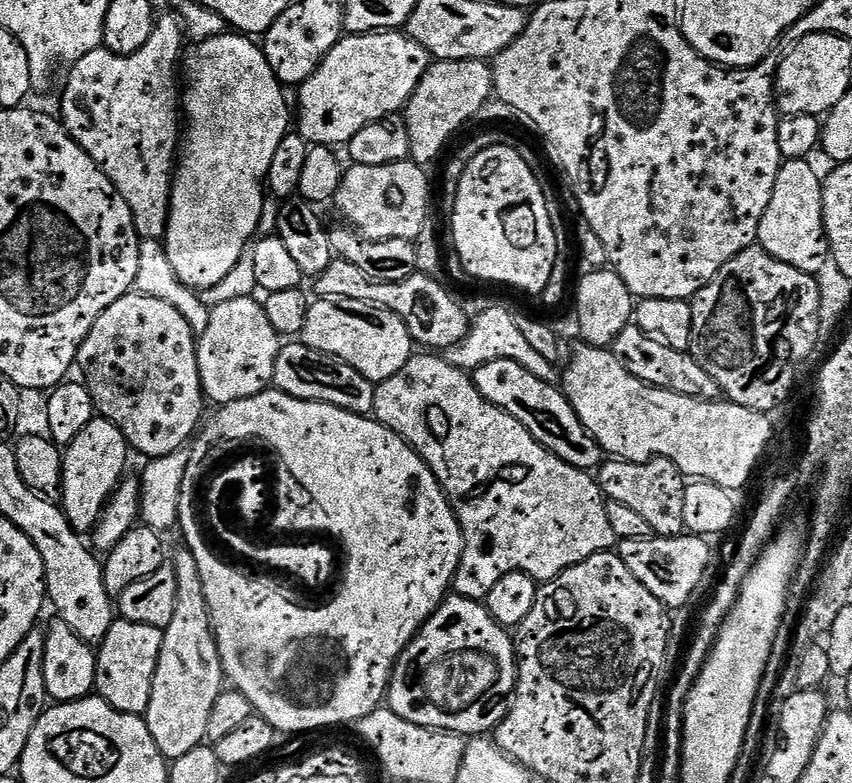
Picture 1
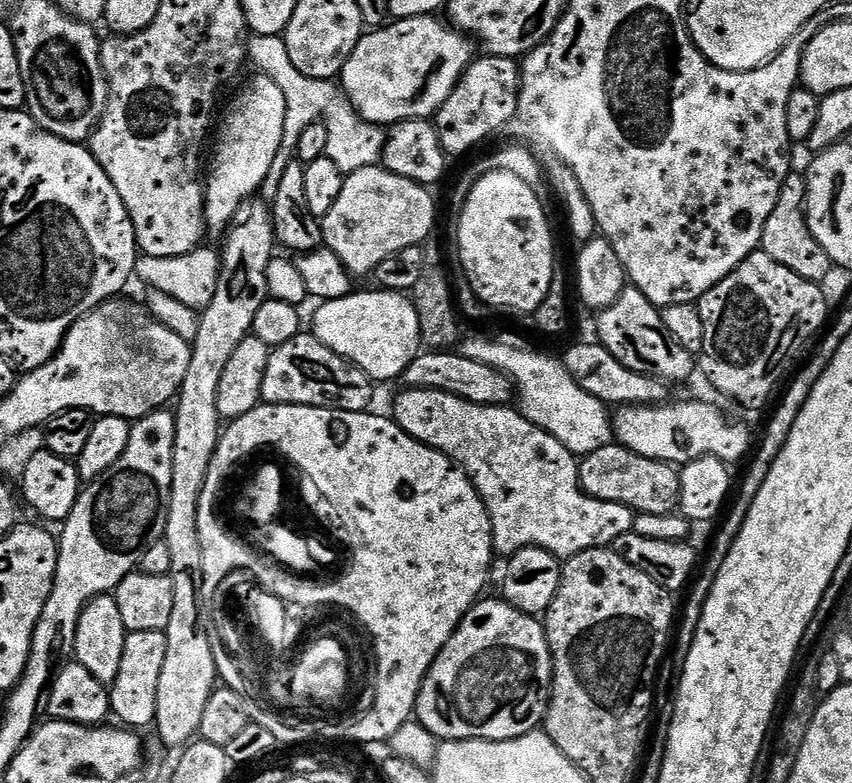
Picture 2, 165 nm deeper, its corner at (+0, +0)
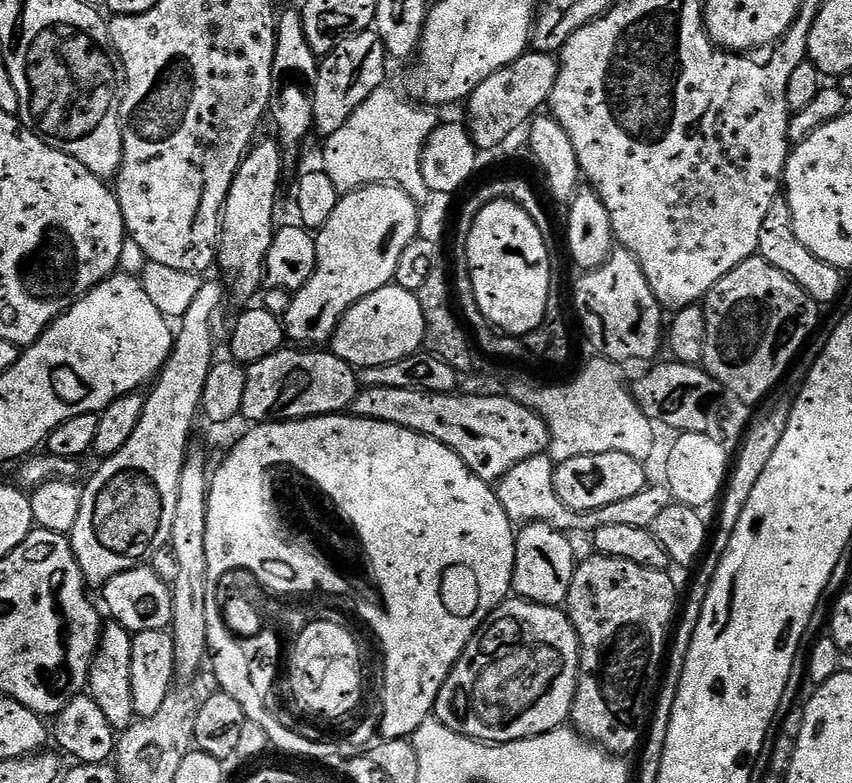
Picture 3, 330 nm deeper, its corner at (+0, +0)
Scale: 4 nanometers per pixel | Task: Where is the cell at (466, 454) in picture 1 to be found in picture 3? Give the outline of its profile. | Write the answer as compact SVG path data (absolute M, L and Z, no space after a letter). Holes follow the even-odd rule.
M548 454L535 456L514 466L514 470L510 470L498 482L498 495L506 514L513 522L543 522L559 528L565 534L571 533L571 528L578 527L580 520L584 520L584 524L589 530L595 530L601 524L651 529L654 518L658 518L658 514L662 514L662 510L666 510L666 506L674 503L672 491L668 487L663 483L652 482L647 488L638 490L638 494L634 494L631 498L625 498L623 502L614 502L596 512L585 512L581 516L581 513L570 510L570 506L566 506L562 502L556 489L556 464Z

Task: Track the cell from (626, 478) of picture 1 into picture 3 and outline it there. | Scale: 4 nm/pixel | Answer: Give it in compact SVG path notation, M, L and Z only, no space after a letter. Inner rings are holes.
M625 452L582 454L578 458L561 460L556 464L556 489L566 506L578 513L596 512L614 502L623 502L647 488L650 477L645 461L630 458Z

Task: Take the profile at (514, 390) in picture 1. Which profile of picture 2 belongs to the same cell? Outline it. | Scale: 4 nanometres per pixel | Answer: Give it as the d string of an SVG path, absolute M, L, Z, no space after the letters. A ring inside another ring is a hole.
M424 350L406 366L402 377L404 388L425 388L426 390L442 390L455 396L461 396L475 404L495 404L504 406L513 399L514 385L504 373L497 368L486 366L482 362L474 362L474 358L466 358L456 350Z

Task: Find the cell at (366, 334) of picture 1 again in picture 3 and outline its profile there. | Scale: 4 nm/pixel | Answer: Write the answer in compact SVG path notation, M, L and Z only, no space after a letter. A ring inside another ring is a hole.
M395 282L374 294L366 294L338 322L330 341L330 350L353 368L386 366L421 351L424 343L424 315L420 297L410 290L402 290Z

